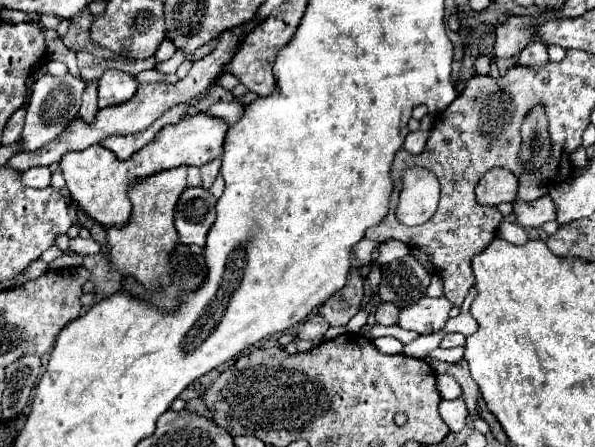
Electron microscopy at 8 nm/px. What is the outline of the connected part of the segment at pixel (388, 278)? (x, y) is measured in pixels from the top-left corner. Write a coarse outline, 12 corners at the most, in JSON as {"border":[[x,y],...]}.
{"border":[[404,256],[382,268],[378,296],[398,308],[416,304],[432,274]]}

